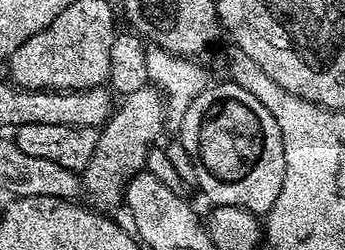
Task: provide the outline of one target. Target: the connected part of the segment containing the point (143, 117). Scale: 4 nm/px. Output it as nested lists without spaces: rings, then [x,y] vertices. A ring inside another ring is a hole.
[[[153,85],[128,94],[119,102],[110,120],[98,132],[96,153],[92,153],[92,161],[88,161],[86,168],[80,172],[82,195],[91,208],[110,213],[123,205],[126,186],[130,184],[133,175],[145,168],[151,147],[159,142],[158,138],[162,135],[166,115],[168,116],[167,102]]]

